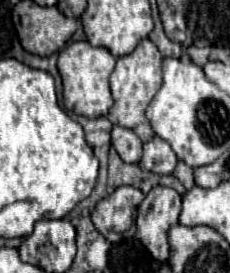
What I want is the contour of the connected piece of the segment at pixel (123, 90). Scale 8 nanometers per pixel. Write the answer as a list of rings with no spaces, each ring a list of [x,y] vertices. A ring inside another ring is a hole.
[[[144,39],[142,43],[138,43],[138,47],[130,55],[122,55],[116,59],[116,67],[110,75],[110,89],[114,95],[114,105],[108,113],[108,119],[114,125],[132,129],[142,141],[150,141],[154,137],[154,131],[152,131],[144,111],[162,85],[162,69],[160,67],[162,67],[162,55],[160,55],[158,47],[150,39]]]

